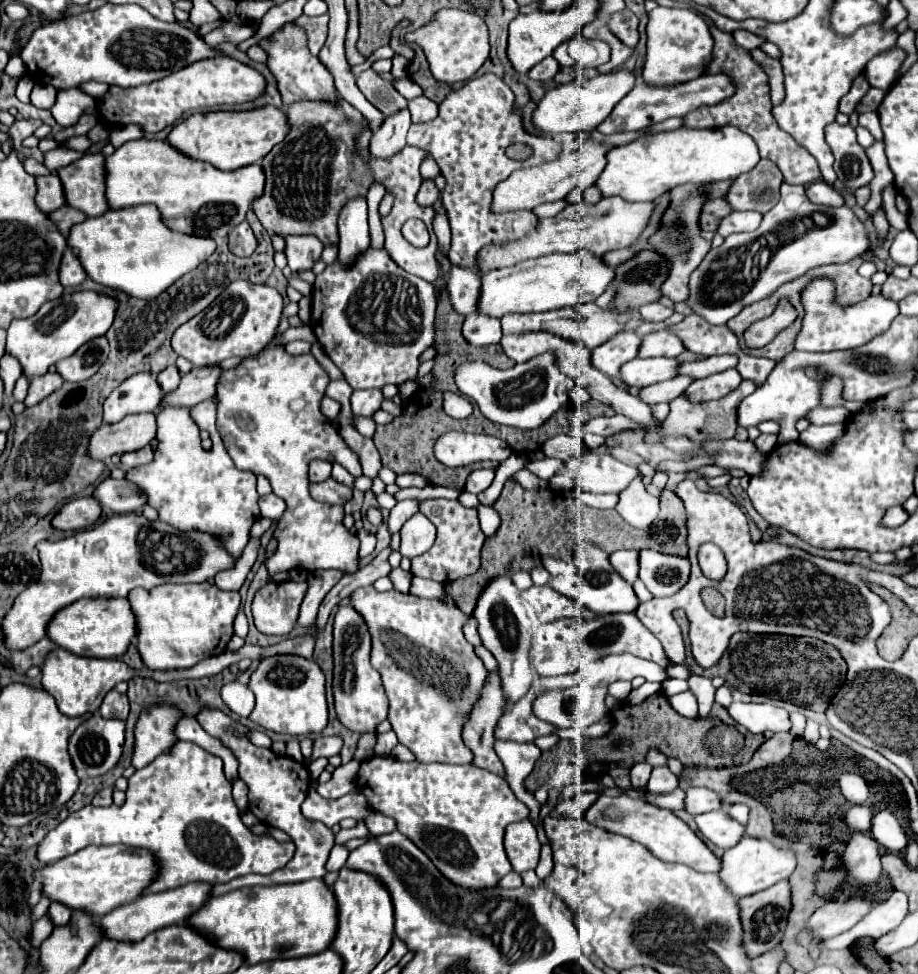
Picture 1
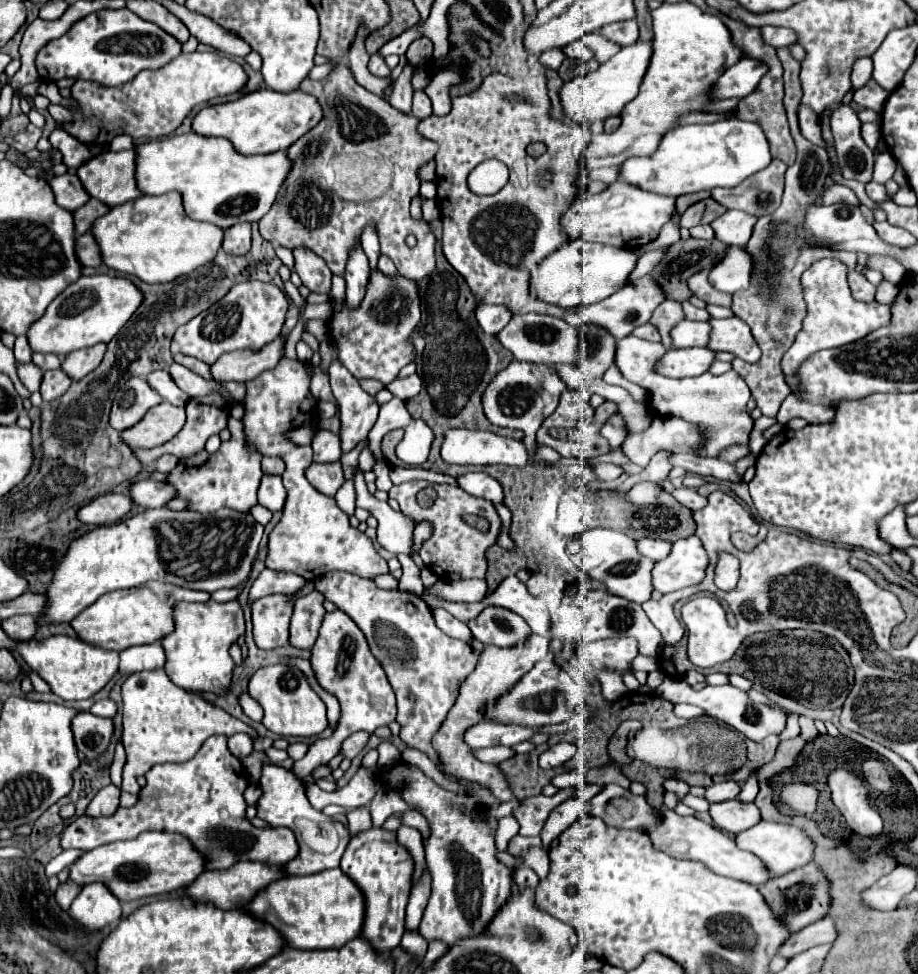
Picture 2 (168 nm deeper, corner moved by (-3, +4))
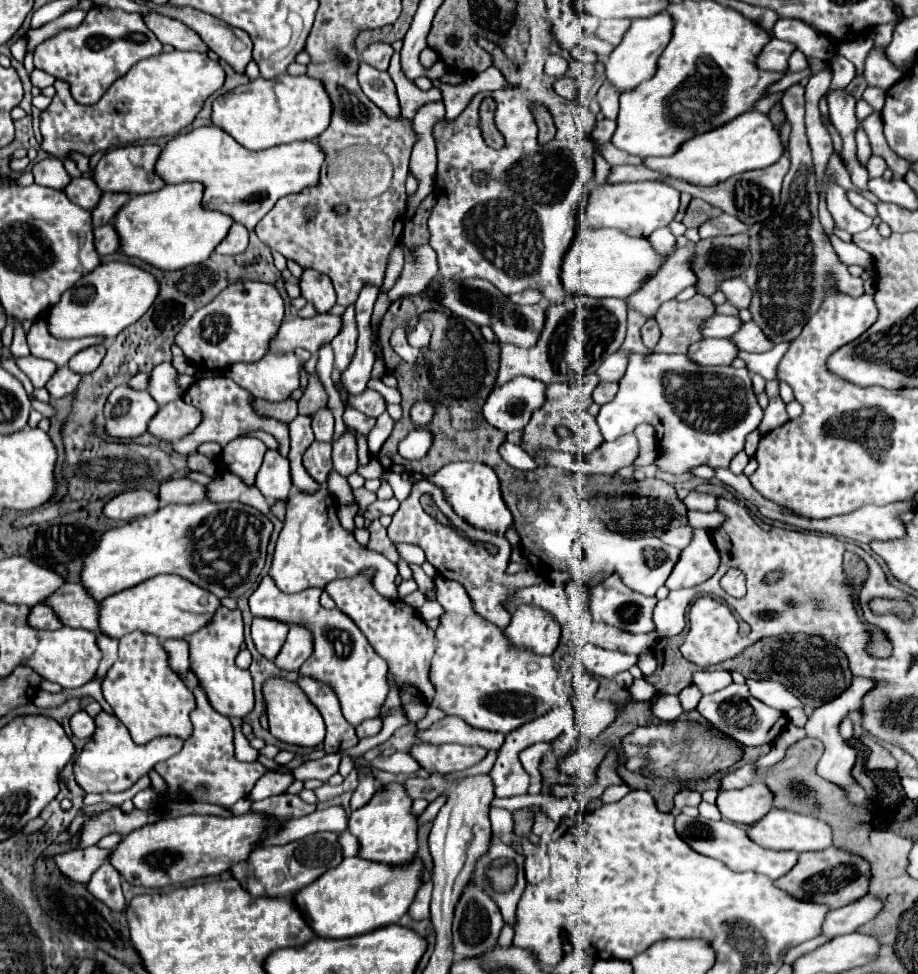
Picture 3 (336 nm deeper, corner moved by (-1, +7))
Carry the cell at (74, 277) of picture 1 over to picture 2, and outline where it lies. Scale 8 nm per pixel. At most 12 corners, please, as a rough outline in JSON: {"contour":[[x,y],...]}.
{"contour":[[91,233],[77,237],[75,253],[83,267],[101,265]]}

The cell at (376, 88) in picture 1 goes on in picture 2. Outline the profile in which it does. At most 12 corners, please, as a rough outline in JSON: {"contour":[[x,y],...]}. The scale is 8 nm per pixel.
{"contour":[[371,55],[369,73],[385,79],[391,69],[383,57]]}

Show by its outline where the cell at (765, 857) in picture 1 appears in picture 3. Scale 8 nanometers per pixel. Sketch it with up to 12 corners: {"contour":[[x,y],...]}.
{"contour":[[773,808],[747,832],[769,850],[831,846],[831,828],[815,816]]}

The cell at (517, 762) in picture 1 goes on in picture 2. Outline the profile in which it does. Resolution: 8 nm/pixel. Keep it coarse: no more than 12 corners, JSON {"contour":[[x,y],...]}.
{"contour":[[511,747],[477,749],[475,757],[497,763],[515,757]]}

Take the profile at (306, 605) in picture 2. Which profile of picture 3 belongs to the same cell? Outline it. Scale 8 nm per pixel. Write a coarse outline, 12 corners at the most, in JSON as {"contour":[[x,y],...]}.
{"contour":[[289,626],[275,666],[297,672],[311,656],[313,640],[303,626]]}

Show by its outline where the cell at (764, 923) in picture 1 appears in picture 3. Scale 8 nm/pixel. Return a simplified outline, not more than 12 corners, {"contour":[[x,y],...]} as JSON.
{"contour":[[801,852],[775,886],[841,908],[869,892],[861,856]]}

